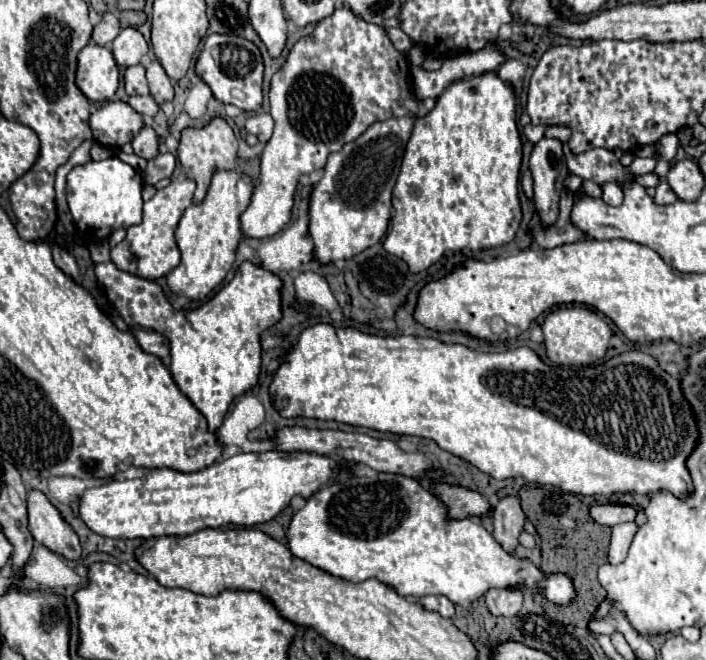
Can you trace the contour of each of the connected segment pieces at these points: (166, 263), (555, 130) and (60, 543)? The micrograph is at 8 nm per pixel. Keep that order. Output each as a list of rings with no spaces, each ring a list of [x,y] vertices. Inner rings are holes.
[[[172,180],[166,188],[158,190],[156,196],[148,202],[144,202],[144,218],[142,224],[130,226],[126,238],[112,248],[112,262],[122,268],[124,272],[130,272],[134,276],[156,280],[172,272],[180,264],[180,250],[174,240],[174,230],[178,226],[178,220],[182,218],[184,210],[192,206],[192,194],[196,190],[196,184],[192,180],[176,182]]]
[[[550,126],[544,136],[554,136],[554,138],[558,138],[558,140],[562,140],[562,142],[568,142],[570,136],[572,136],[572,132],[570,132],[570,128],[566,128],[566,126]]]
[[[32,490],[28,492],[28,528],[34,540],[48,550],[64,556],[66,560],[80,560],[82,546],[72,528],[62,520],[58,510],[48,502],[48,498]]]

